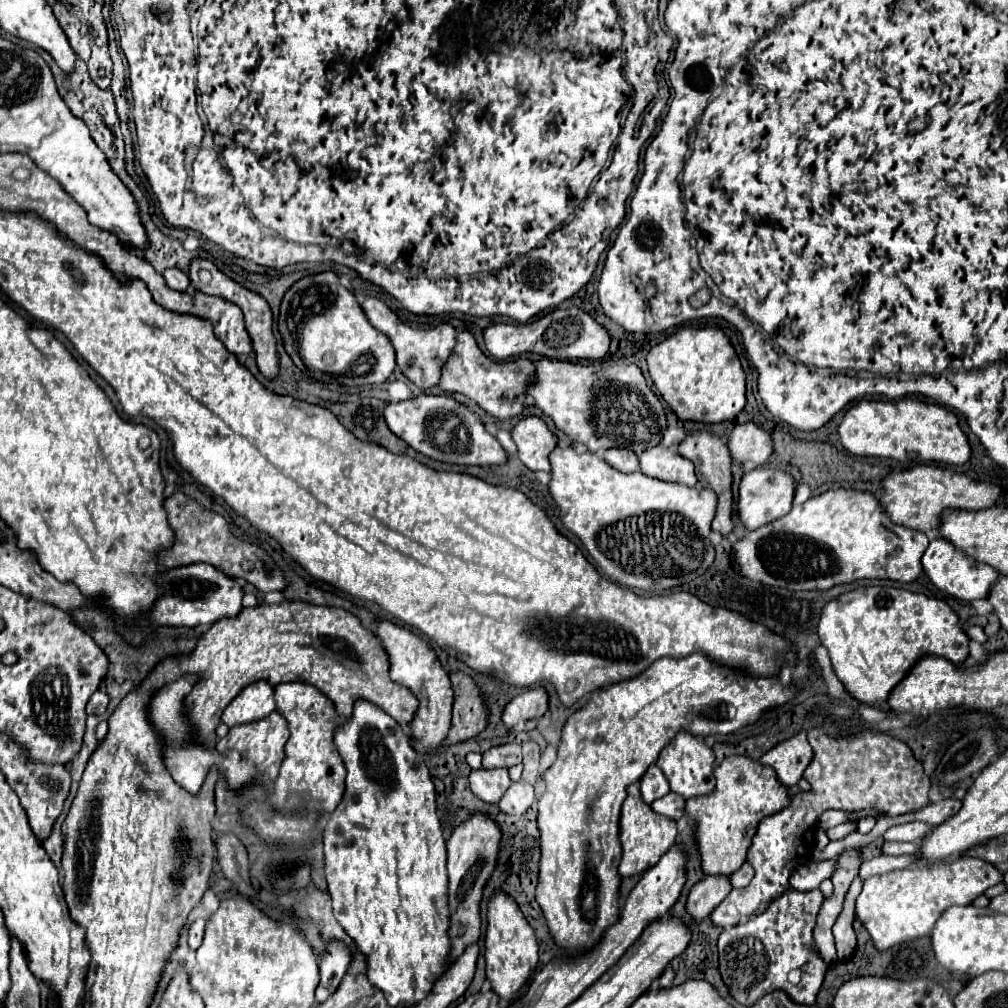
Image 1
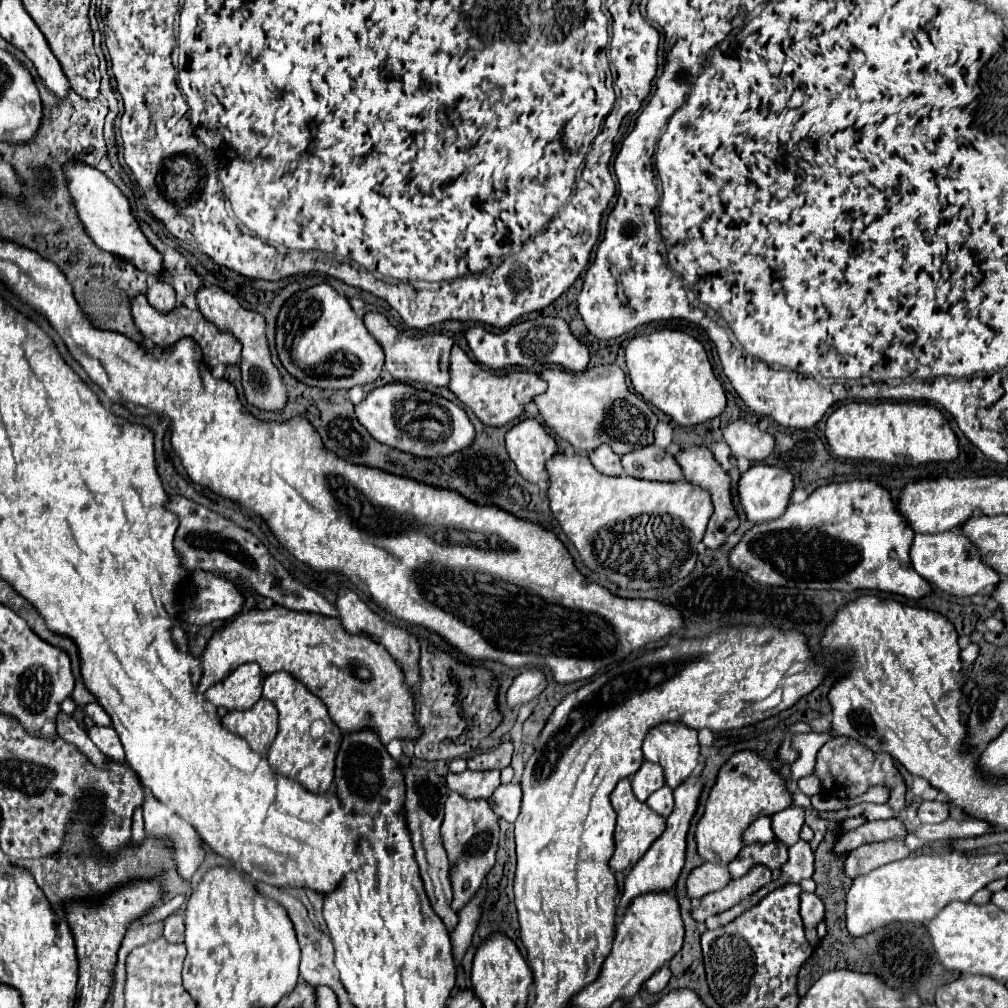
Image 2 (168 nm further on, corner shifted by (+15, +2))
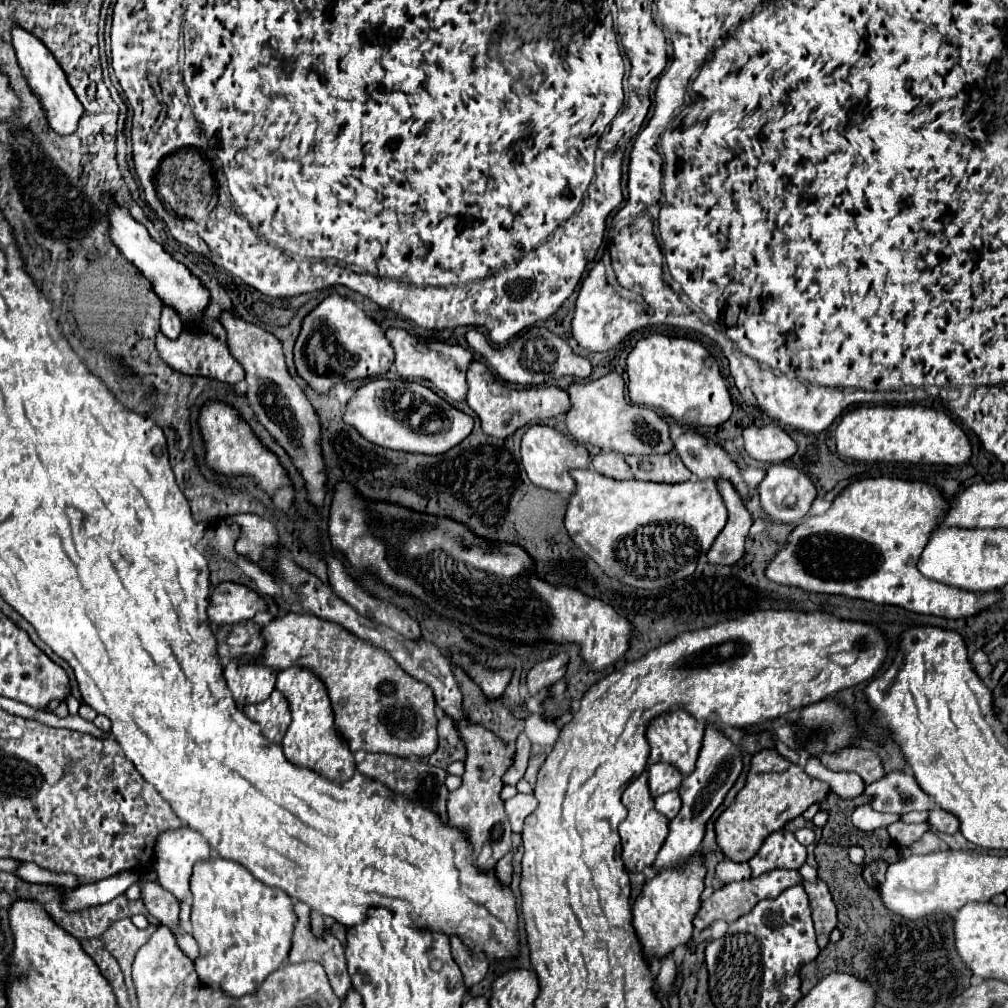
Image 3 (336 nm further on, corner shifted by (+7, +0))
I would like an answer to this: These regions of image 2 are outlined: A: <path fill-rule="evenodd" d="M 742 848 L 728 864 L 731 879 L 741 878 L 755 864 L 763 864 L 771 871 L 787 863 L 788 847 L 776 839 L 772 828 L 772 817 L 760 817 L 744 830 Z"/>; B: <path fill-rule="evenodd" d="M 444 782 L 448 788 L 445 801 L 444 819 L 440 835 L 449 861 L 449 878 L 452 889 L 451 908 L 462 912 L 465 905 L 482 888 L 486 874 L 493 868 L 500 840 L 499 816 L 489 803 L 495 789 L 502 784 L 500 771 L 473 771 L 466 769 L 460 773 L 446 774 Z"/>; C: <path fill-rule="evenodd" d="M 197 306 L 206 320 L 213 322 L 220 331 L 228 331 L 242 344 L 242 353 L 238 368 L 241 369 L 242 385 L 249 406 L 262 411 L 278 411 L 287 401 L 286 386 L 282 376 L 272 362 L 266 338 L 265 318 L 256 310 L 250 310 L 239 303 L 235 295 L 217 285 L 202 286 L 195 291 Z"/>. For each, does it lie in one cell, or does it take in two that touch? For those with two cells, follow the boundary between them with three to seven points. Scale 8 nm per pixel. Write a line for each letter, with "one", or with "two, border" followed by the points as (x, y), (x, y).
A: two, border (775, 839), (773, 838), (763, 843), (750, 843), (744, 846)
B: two, border (449, 792), (459, 793), (466, 799), (485, 798), (488, 800)
C: one

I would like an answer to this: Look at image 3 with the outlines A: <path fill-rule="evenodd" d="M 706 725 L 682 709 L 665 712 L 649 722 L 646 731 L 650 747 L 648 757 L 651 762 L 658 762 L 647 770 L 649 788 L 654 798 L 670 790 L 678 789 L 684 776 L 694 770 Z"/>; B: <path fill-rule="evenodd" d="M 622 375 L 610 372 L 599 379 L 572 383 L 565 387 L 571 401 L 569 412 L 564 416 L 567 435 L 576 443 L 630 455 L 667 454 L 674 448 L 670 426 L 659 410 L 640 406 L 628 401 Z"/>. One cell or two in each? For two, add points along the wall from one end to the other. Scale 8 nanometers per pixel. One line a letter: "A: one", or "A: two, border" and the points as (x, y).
A: two, border (658, 763), (670, 763), (684, 775)
B: one

